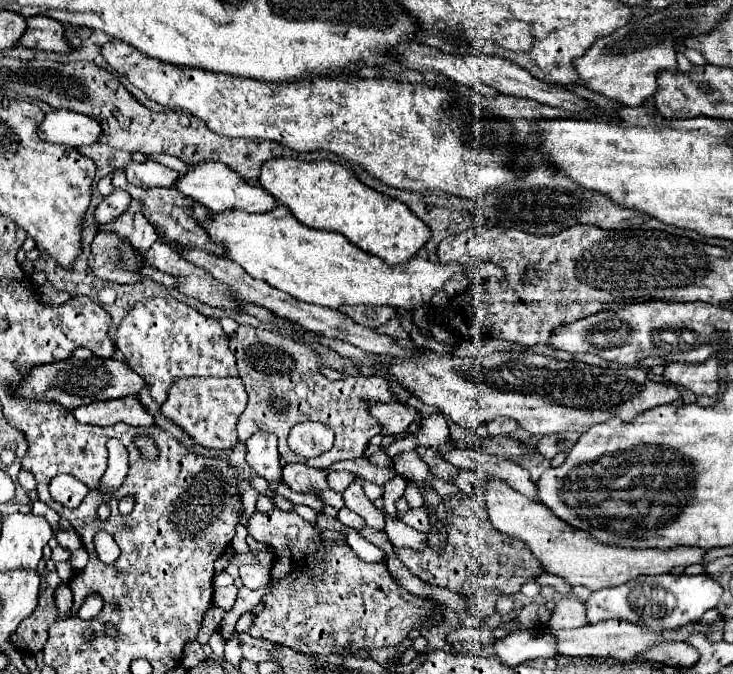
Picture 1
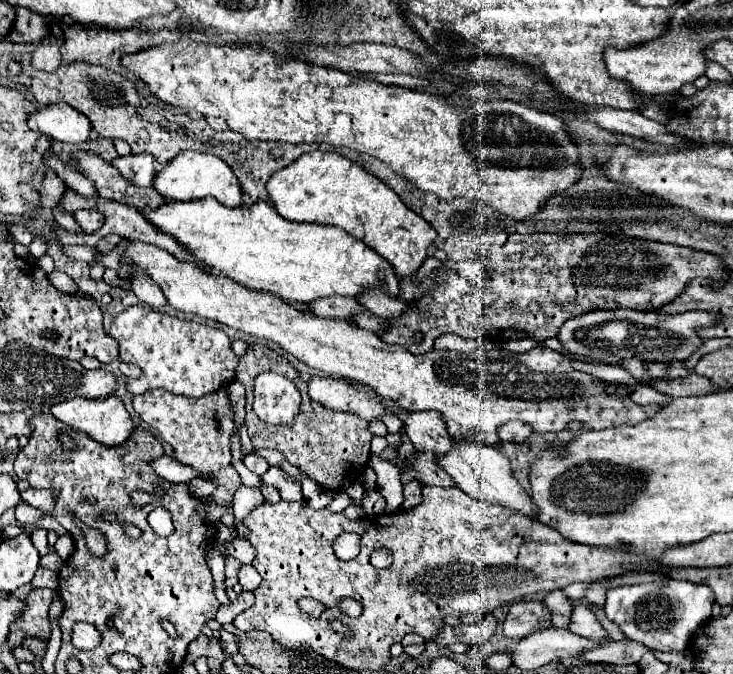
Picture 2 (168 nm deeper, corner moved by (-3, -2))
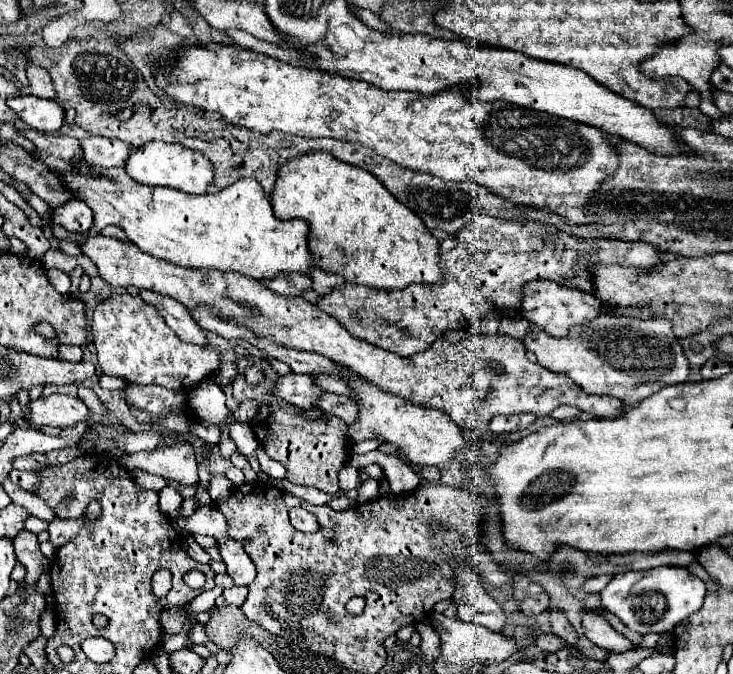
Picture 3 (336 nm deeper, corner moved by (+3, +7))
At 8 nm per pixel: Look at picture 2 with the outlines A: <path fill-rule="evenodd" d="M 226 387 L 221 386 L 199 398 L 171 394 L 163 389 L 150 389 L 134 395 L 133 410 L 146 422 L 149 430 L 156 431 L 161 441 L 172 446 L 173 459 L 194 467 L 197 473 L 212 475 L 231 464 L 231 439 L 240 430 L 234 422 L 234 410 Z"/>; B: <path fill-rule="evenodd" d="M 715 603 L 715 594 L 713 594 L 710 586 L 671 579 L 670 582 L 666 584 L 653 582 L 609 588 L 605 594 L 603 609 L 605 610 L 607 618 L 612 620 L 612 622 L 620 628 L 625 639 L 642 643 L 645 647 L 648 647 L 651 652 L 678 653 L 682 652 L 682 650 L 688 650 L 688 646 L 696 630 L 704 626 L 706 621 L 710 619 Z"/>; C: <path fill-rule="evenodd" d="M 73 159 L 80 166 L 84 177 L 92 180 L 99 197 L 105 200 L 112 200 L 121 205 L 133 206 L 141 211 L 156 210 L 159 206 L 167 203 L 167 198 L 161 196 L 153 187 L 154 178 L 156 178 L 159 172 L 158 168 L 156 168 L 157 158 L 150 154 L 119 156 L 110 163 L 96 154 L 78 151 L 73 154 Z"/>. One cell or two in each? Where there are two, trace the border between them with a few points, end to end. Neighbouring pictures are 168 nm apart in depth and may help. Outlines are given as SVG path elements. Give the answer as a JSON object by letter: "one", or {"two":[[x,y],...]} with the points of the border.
{"A":"one","B":"one","C":{"two":[[112,163],[111,165],[119,173],[133,183],[152,186]]}}

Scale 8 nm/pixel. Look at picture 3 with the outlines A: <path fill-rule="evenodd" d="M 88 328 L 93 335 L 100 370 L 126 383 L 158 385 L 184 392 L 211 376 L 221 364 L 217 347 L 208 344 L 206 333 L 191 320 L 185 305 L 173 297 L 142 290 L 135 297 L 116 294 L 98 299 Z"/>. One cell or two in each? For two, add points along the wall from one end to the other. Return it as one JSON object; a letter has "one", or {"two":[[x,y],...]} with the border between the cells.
{"A":{"two":[[138,294],[159,311],[165,324],[181,340],[200,347],[208,344]]}}

